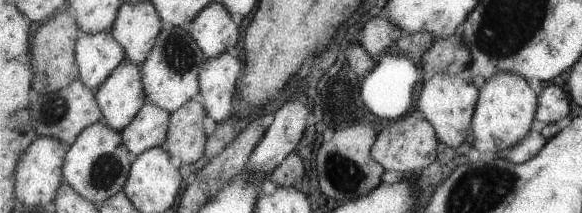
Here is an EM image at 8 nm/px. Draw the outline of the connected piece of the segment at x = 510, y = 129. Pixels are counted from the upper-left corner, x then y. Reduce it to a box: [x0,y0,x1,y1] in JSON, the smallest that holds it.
[471,72,539,154]

